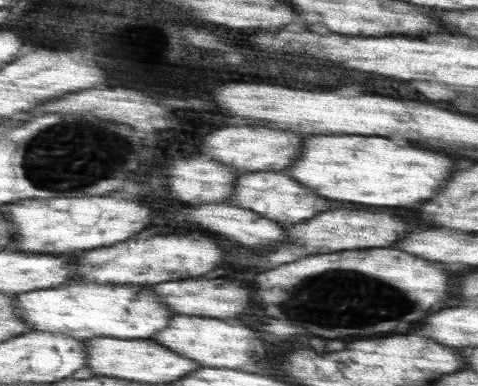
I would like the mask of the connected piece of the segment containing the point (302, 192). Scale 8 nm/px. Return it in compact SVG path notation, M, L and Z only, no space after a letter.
M283 172L247 174L247 176L241 176L233 187L233 194L229 194L231 198L227 202L239 204L240 207L267 216L269 220L277 220L277 222L281 222L281 226L289 226L289 224L297 224L297 222L309 220L309 218L317 216L319 212L329 210L329 206L333 202L329 198L323 198L323 196L311 192L307 186L299 184L297 180L293 180L291 176L287 176Z

